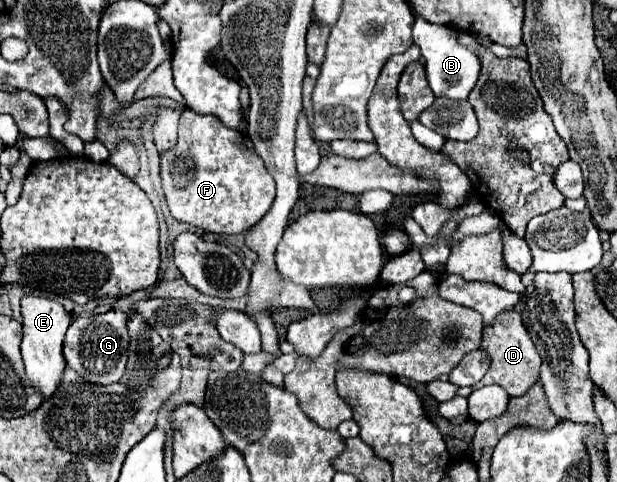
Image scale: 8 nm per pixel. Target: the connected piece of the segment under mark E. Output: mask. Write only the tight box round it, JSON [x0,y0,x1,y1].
[21,295,71,401]

